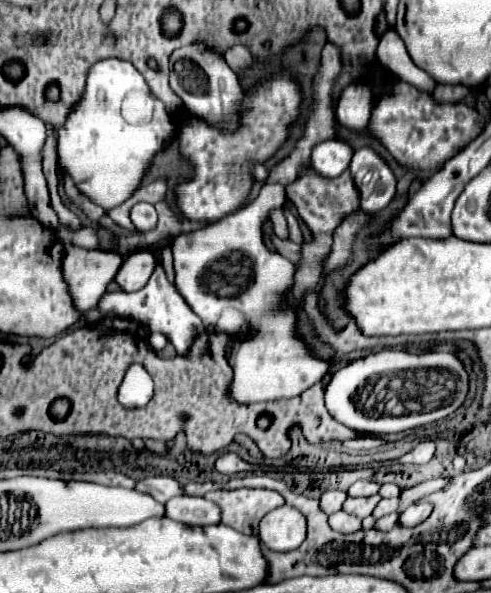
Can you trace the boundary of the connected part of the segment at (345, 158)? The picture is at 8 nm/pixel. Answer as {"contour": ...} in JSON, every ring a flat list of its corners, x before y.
{"contour":[[327,140,313,148,311,155,312,167,325,178,341,176,353,158,353,148,345,142]]}

